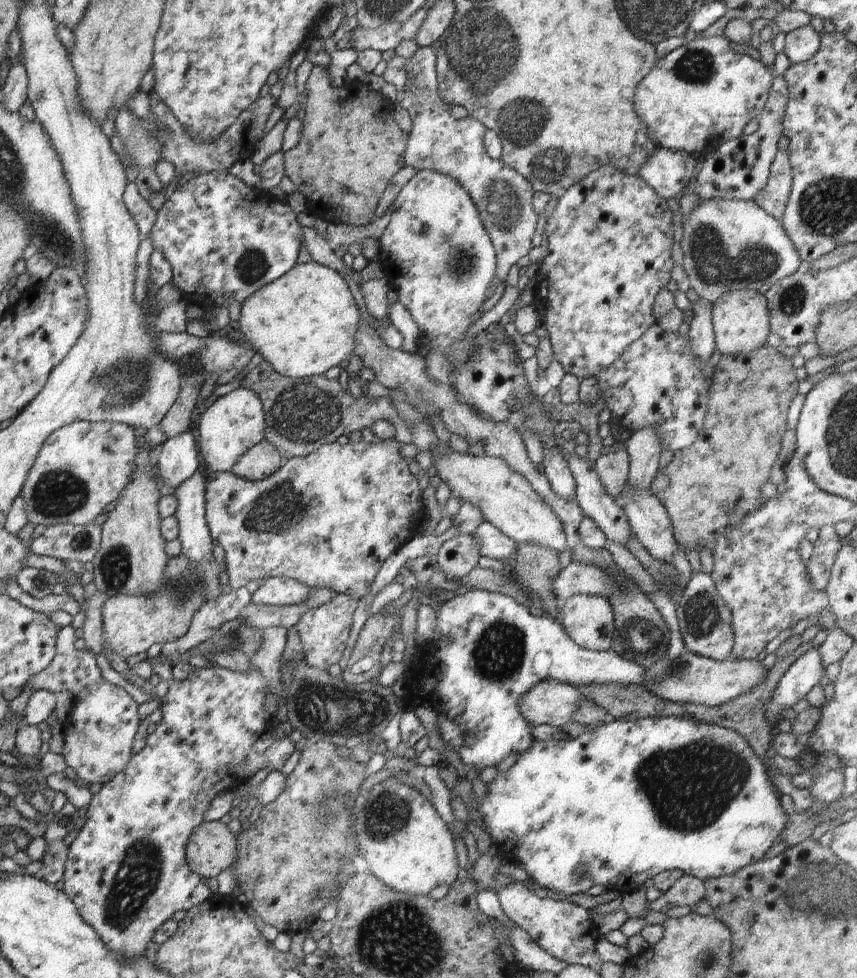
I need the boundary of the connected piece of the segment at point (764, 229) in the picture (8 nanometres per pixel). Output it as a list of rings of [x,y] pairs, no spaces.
[[[753,200],[700,201],[682,223],[681,263],[690,280],[693,297],[714,303],[727,292],[758,291],[764,284],[772,286],[804,267],[783,223]]]

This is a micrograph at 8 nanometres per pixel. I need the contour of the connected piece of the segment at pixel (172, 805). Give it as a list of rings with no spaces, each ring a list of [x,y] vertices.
[[[220,665],[211,667],[196,667],[184,680],[169,683],[166,695],[160,700],[159,708],[162,711],[161,720],[157,721],[156,729],[148,735],[146,745],[140,752],[131,756],[129,763],[117,775],[106,781],[98,794],[91,798],[85,814],[86,823],[79,830],[76,838],[67,850],[67,859],[62,880],[64,880],[64,894],[72,900],[79,910],[79,915],[99,934],[100,940],[107,945],[113,953],[119,953],[124,957],[144,957],[148,944],[153,940],[154,933],[172,918],[177,910],[190,910],[193,906],[207,901],[212,892],[207,884],[202,882],[202,877],[190,870],[186,862],[186,845],[192,832],[199,827],[204,820],[204,813],[210,808],[212,801],[224,790],[236,790],[238,786],[248,781],[260,769],[280,771],[286,764],[286,760],[295,751],[296,744],[290,737],[278,738],[274,733],[273,720],[267,719],[264,710],[264,697],[270,693],[266,677],[258,670],[257,666],[250,665],[246,672],[233,671]]]

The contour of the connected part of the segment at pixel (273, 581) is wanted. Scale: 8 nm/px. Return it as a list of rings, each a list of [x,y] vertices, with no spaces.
[[[270,577],[253,592],[252,602],[259,605],[299,605],[306,601],[311,587],[290,577]]]

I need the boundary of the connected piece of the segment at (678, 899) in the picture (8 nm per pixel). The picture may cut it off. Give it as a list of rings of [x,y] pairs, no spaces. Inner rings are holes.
[[[684,875],[676,881],[669,889],[666,889],[661,896],[648,902],[649,910],[666,912],[676,906],[697,905],[705,898],[705,882],[692,875]]]

